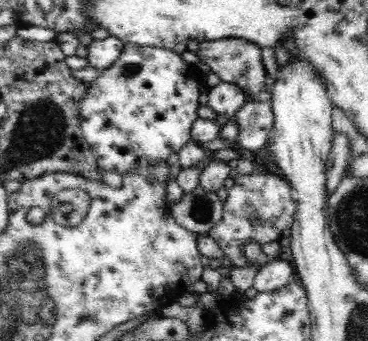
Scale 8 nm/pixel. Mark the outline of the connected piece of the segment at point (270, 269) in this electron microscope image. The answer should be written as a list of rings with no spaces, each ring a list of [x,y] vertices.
[[[281,259],[270,260],[258,271],[253,288],[258,293],[271,293],[287,286],[295,275],[292,263]]]

